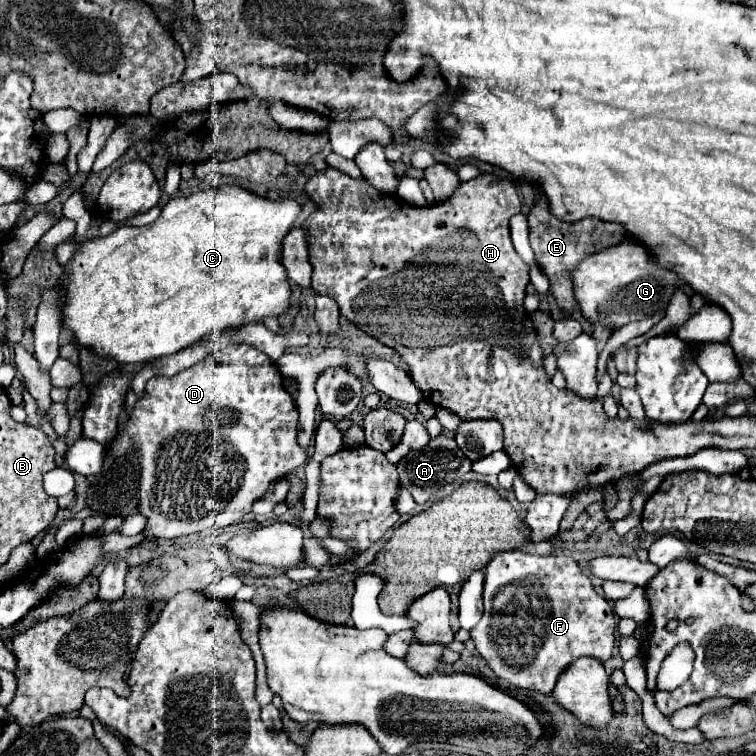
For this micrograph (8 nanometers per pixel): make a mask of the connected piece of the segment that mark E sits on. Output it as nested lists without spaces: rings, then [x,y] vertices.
[[[535,191],[535,205],[529,213],[529,239],[531,239],[531,247],[535,253],[535,261],[541,267],[541,271],[545,271],[549,285],[551,285],[549,289],[553,297],[557,299],[559,307],[573,309],[577,307],[577,303],[573,297],[573,287],[571,287],[571,277],[569,277],[571,267],[575,267],[575,263],[583,261],[587,255],[603,247],[611,247],[619,243],[621,239],[625,239],[625,231],[621,225],[605,223],[605,221],[591,219],[591,217],[581,219],[579,223],[561,223],[559,219],[555,219],[555,215],[551,215],[545,197],[539,191]]]

